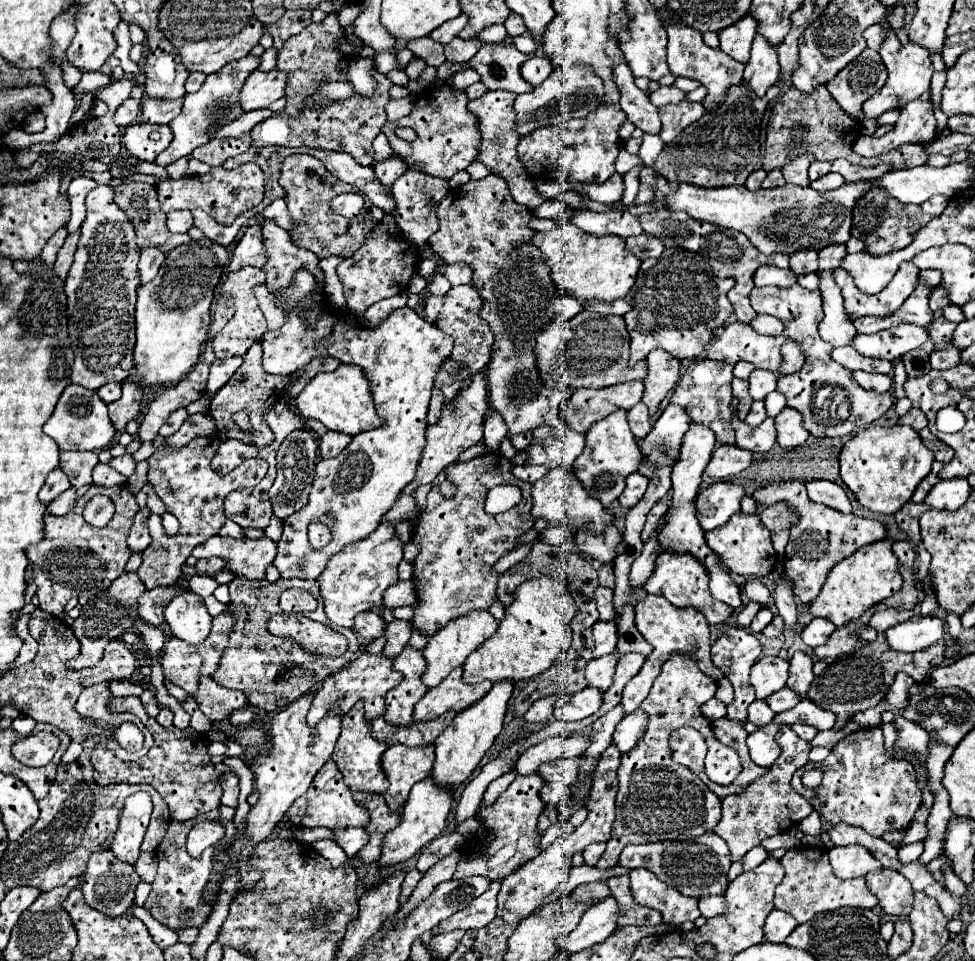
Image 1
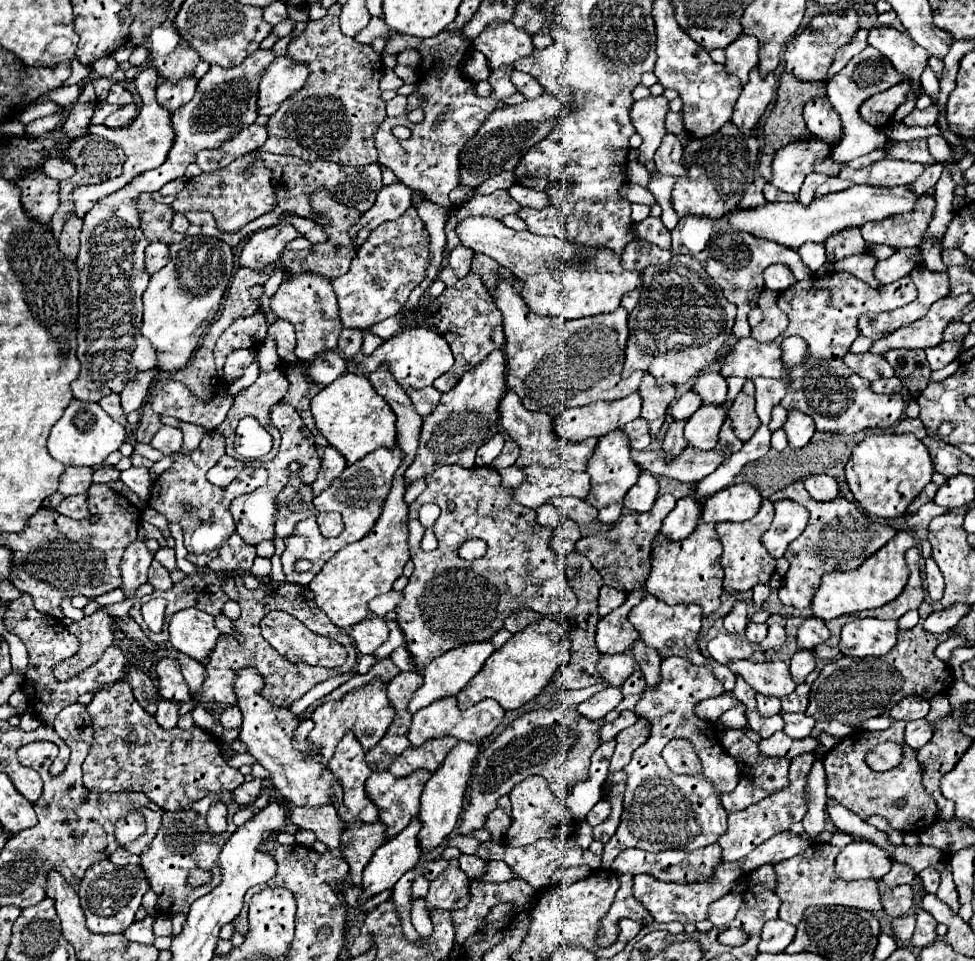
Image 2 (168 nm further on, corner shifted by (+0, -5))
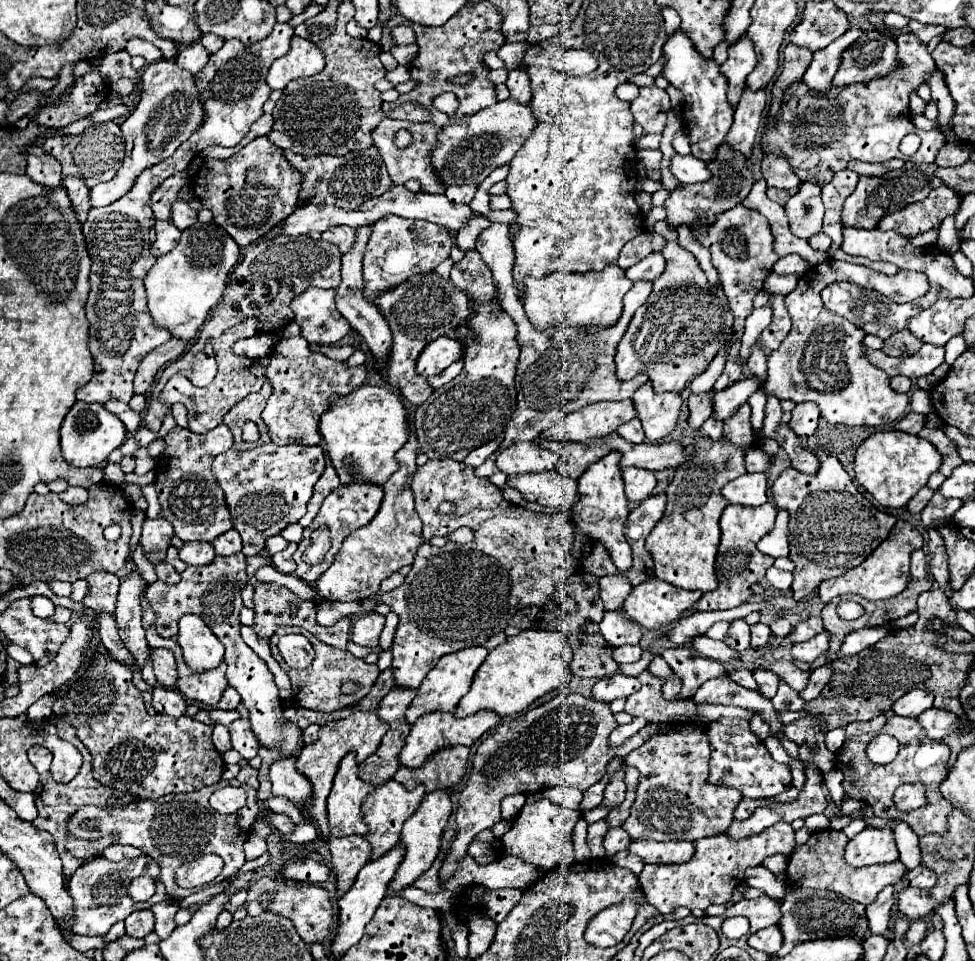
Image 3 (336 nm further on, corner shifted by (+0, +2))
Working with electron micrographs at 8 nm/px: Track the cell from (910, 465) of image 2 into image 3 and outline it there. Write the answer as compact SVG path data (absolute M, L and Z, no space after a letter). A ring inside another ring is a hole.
M876 432L866 438L856 452L854 472L856 480L884 506L884 508L904 508L906 502L916 496L916 492L928 482L930 474L940 468L938 450L920 436L910 436L904 432Z

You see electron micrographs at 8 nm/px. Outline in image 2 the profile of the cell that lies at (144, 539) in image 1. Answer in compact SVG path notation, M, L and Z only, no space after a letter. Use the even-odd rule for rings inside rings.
M136 539L124 551L120 571L122 571L122 589L128 593L128 597L132 597L142 583L146 583L146 571L152 559L154 553L146 547L146 539Z

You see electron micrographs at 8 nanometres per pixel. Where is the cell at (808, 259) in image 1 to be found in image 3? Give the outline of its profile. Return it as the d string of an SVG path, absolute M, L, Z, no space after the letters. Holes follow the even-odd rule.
M818 232L818 234L814 234L808 242L812 244L812 248L816 248L816 250L824 250L824 252L826 252L826 250L830 248L830 244L832 244L832 238L826 236L824 232Z

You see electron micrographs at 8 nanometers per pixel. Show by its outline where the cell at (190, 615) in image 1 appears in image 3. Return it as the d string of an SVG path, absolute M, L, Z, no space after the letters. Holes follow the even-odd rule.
M186 614L180 620L180 632L176 642L182 648L182 656L194 674L214 670L224 660L222 642L208 630L208 626L196 614Z

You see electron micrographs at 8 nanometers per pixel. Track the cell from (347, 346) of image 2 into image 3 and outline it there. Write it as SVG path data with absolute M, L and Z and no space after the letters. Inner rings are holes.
M302 336L284 338L274 346L266 374L274 392L266 402L262 420L268 426L268 434L276 446L286 446L292 442L298 442L302 446L320 444L318 422L320 416L328 410L330 400L356 390L366 380L364 366L346 368L344 362L314 354L308 350L308 342Z

